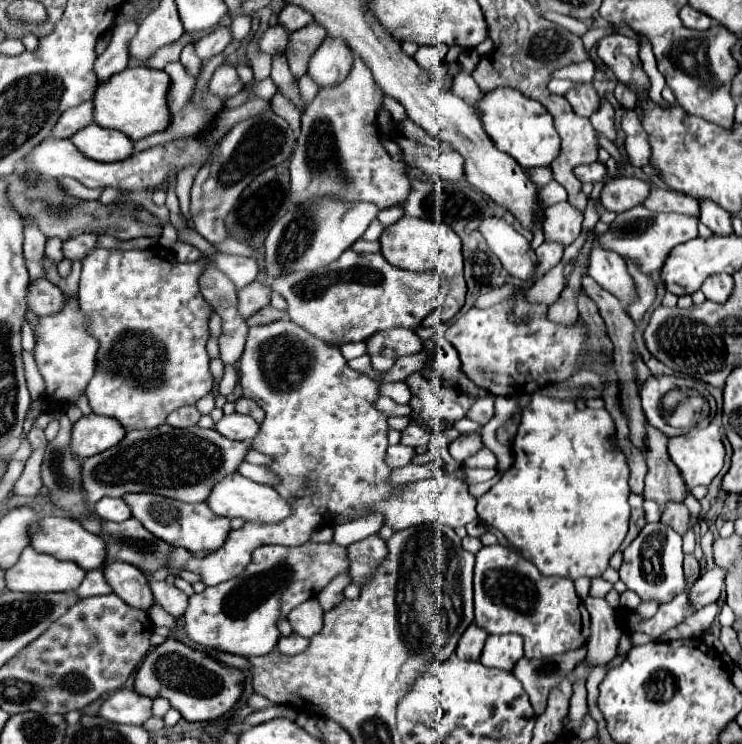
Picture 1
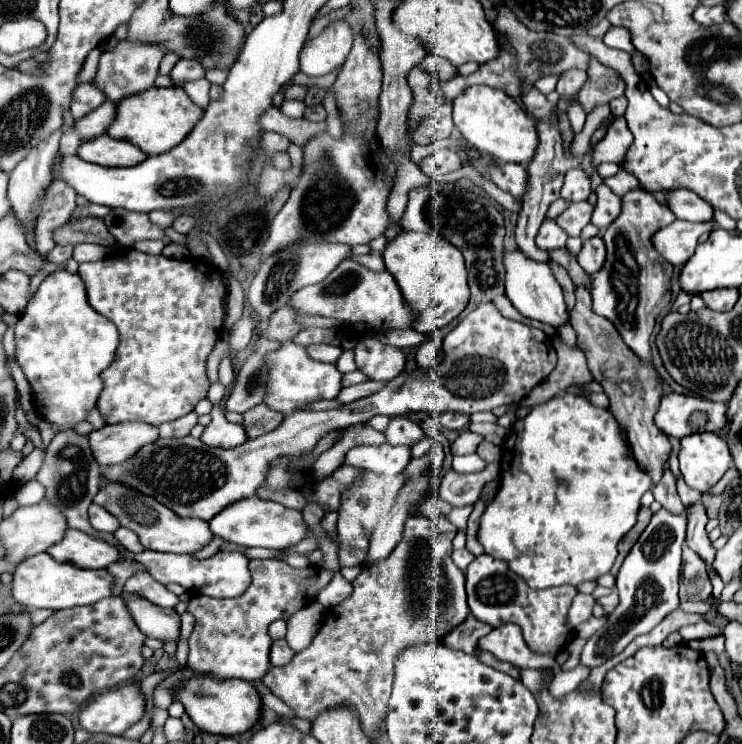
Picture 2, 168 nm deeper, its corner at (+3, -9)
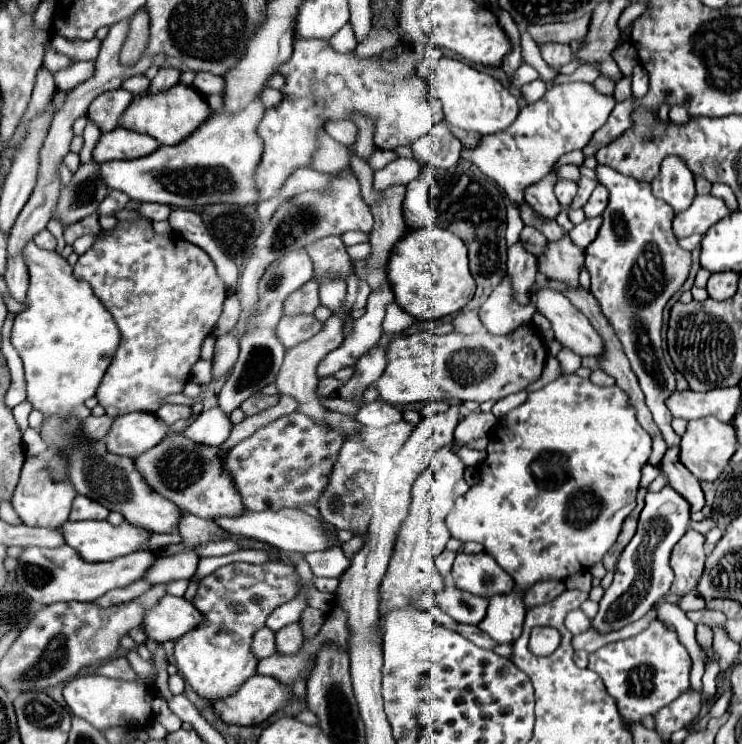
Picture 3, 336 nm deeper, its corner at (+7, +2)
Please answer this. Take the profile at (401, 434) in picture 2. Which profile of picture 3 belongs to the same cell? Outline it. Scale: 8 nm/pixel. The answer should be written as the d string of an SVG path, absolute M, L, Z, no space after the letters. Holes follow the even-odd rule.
M377 398L371 404L361 404L359 412L355 414L355 420L369 428L383 428L383 426L403 420L403 416L397 406L391 406L389 402L383 402Z

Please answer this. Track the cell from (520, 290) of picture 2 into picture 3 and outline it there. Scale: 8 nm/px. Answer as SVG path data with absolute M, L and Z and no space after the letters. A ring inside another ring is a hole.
M535 290L531 302L537 306L549 322L553 322L555 338L569 350L579 356L591 356L599 360L603 356L603 338L599 332L589 324L589 320L565 298L561 292L555 290Z

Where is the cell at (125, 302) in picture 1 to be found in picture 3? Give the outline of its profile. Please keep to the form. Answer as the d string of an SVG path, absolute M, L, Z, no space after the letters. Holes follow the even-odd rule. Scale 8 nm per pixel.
M121 220L113 230L101 232L93 246L79 256L73 266L73 274L79 280L87 280L95 296L113 314L121 342L113 356L111 366L105 372L101 386L97 388L97 400L109 416L121 416L129 412L155 412L161 400L169 394L177 394L189 380L191 366L199 360L203 340L213 332L227 288L215 272L215 264L205 250L187 242L177 234L157 234L149 220Z

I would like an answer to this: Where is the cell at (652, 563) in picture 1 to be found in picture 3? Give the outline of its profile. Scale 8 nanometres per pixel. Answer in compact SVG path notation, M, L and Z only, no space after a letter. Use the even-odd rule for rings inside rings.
M669 484L663 486L659 492L647 492L637 534L623 550L613 584L605 590L599 602L599 612L593 620L593 626L599 632L619 630L625 624L631 624L643 618L657 600L665 598L673 582L669 554L689 526L689 508L691 508L689 502L679 492L675 492Z

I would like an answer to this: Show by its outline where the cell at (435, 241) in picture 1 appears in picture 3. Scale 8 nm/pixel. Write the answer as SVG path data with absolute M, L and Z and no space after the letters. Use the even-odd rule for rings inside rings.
M441 226L419 228L401 238L391 250L387 280L393 286L397 304L411 316L423 320L439 320L459 312L471 302L475 292L465 242Z

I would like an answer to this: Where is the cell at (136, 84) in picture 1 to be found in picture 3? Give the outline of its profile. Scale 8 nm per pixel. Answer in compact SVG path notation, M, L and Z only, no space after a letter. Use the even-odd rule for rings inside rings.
M175 84L167 92L161 92L155 96L147 96L147 94L137 96L131 102L131 106L123 112L121 124L129 130L153 136L161 144L173 146L173 144L179 144L181 140L185 140L185 136L191 136L211 114L213 114L213 110L209 108L209 104L201 92L197 92L195 88L185 86L185 84Z

